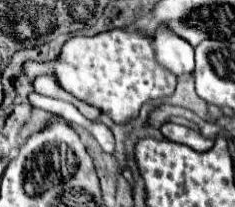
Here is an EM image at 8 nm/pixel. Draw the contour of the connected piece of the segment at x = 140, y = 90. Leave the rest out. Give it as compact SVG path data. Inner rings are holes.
M128 27L104 31L94 37L82 37L82 35L70 37L64 43L58 59L42 61L42 63L38 61L24 63L26 77L34 79L46 73L56 75L58 83L66 91L70 91L78 99L86 99L88 105L100 109L114 123L128 123L136 119L144 103L172 95L177 85L175 75L168 73L164 67L156 65L150 39L140 29L128 33ZM112 39L116 39L114 45ZM156 71L160 71L160 83L156 79Z

